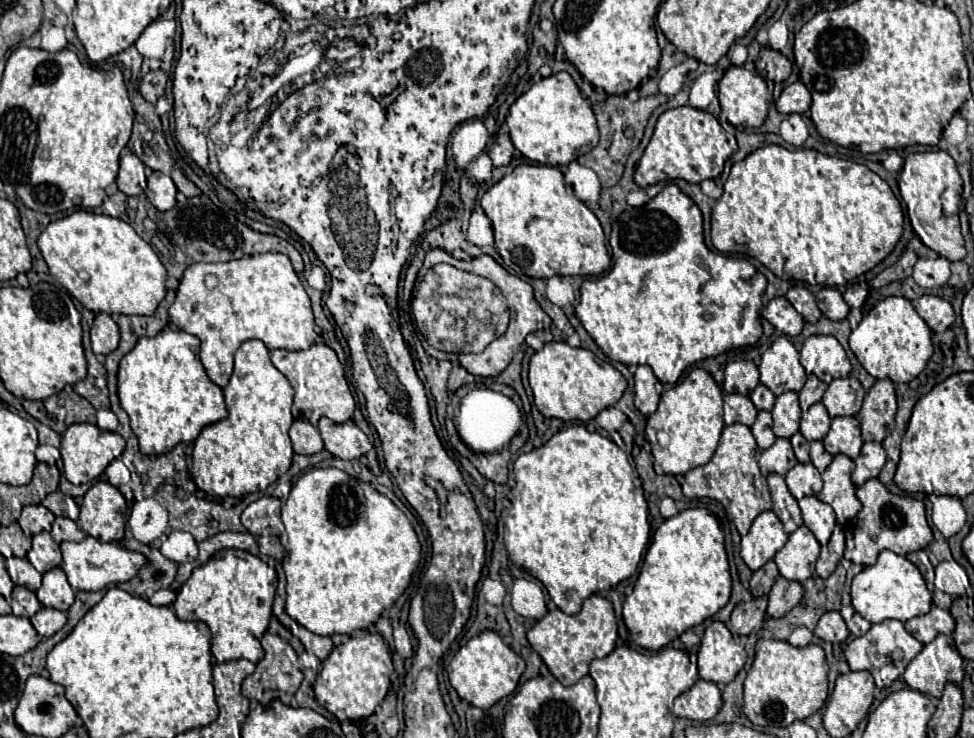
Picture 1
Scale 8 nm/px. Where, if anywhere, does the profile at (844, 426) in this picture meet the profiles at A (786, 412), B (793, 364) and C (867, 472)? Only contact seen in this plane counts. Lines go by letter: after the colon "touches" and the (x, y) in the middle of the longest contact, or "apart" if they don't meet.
A: apart
B: apart
C: touches (860, 450)

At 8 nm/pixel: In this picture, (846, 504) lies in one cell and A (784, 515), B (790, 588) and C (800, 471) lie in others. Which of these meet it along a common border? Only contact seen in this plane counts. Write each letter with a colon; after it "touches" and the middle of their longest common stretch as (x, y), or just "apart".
A: apart
B: apart
C: touches (822, 485)

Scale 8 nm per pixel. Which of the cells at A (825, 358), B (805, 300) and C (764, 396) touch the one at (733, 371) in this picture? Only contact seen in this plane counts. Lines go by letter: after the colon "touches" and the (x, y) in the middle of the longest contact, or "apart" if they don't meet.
A: apart
B: apart
C: touches (754, 388)

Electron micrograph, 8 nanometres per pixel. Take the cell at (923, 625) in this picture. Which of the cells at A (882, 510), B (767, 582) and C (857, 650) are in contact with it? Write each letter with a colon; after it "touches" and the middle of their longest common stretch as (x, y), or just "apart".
A: apart
B: apart
C: touches (912, 635)

